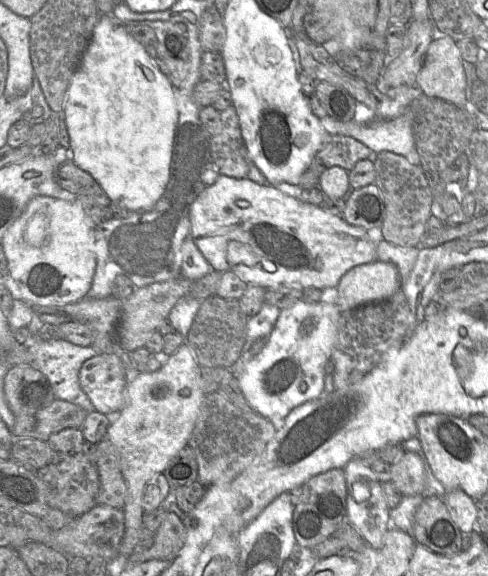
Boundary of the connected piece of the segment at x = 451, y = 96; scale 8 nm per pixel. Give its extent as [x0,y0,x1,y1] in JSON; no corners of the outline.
[416,31,466,108]

